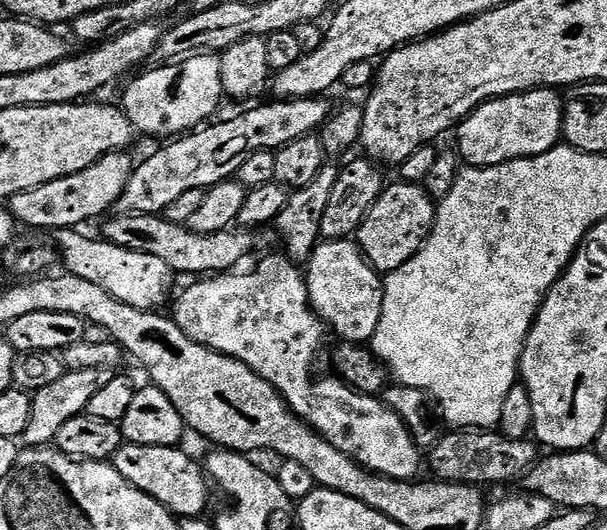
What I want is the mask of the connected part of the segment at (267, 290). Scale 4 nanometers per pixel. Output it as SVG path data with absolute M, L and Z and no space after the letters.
M284 255L279 257L266 257L251 273L238 273L242 271L230 271L225 275L210 275L205 279L198 279L195 285L190 285L178 297L178 302L174 305L172 316L178 326L184 331L184 335L188 335L196 343L200 343L209 349L215 349L217 353L228 355L232 359L236 359L240 363L244 363L252 371L256 371L256 375L260 375L260 379L264 379L268 383L272 383L276 387L276 391L286 400L286 405L297 417L305 421L306 424L312 426L328 443L332 443L332 447L336 447L336 451L344 451L344 455L351 457L357 465L363 465L369 469L371 473L379 473L382 477L391 477L392 479L400 479L401 481L412 481L419 476L418 473L424 469L424 453L418 448L417 443L412 439L412 435L408 431L408 427L404 427L404 423L400 419L400 415L396 415L387 405L378 397L369 397L367 393L357 393L345 381L338 380L337 376L322 377L319 381L314 381L314 353L318 353L322 349L322 340L328 337L328 330L322 324L322 320L318 318L314 308L310 305L310 296L306 290L306 279L303 270L299 268L295 262L291 261Z

